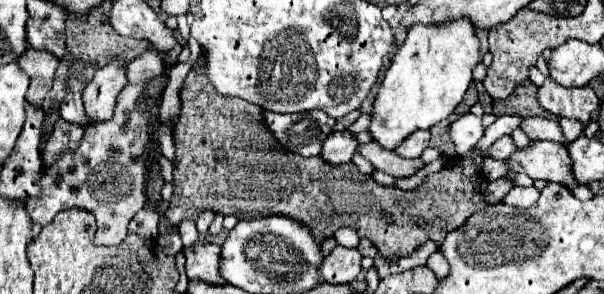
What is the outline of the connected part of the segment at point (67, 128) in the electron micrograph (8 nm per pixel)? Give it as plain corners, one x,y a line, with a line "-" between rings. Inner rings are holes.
58,118
56,126
54,126
54,132
48,138
48,142
44,146
44,152
42,152
44,162
50,162
50,160
54,162
54,156
58,156
66,148
75,150
79,146
82,134
84,134
84,128

